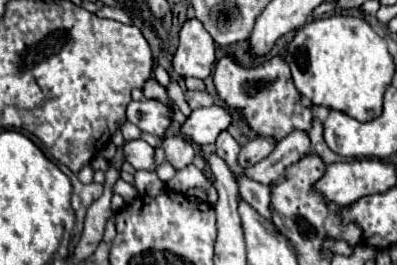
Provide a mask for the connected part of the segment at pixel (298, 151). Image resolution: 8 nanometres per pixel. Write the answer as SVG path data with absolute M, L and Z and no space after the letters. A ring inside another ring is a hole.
M293 131L277 143L277 147L273 149L273 153L269 157L259 161L259 165L245 169L245 173L251 175L255 181L261 181L259 175L269 175L269 183L273 183L279 179L279 173L283 173L283 169L287 165L299 161L299 157L303 157L303 153L309 153L309 149L311 149L309 133Z

